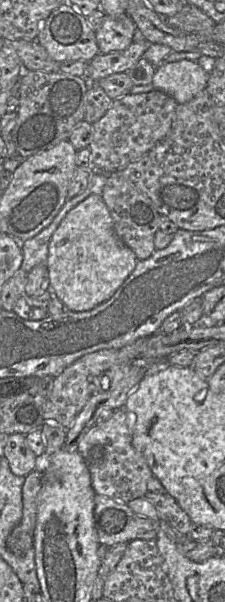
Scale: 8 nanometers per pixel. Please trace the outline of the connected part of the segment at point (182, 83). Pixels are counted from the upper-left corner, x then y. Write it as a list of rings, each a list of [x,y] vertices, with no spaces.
[[[183,59],[156,68],[152,84],[155,89],[173,97],[178,104],[184,104],[205,89],[208,76],[197,61]]]

